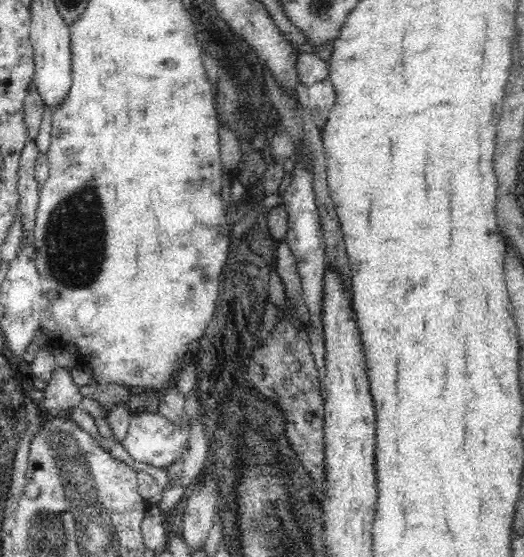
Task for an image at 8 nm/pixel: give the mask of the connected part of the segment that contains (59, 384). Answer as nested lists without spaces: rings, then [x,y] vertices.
[[[56,366],[54,368],[54,374],[52,378],[48,380],[44,391],[44,400],[38,403],[39,416],[42,418],[45,413],[58,413],[64,416],[76,408],[82,396],[79,393],[80,387],[78,387],[74,381],[72,381],[72,375],[70,375],[70,368]]]

